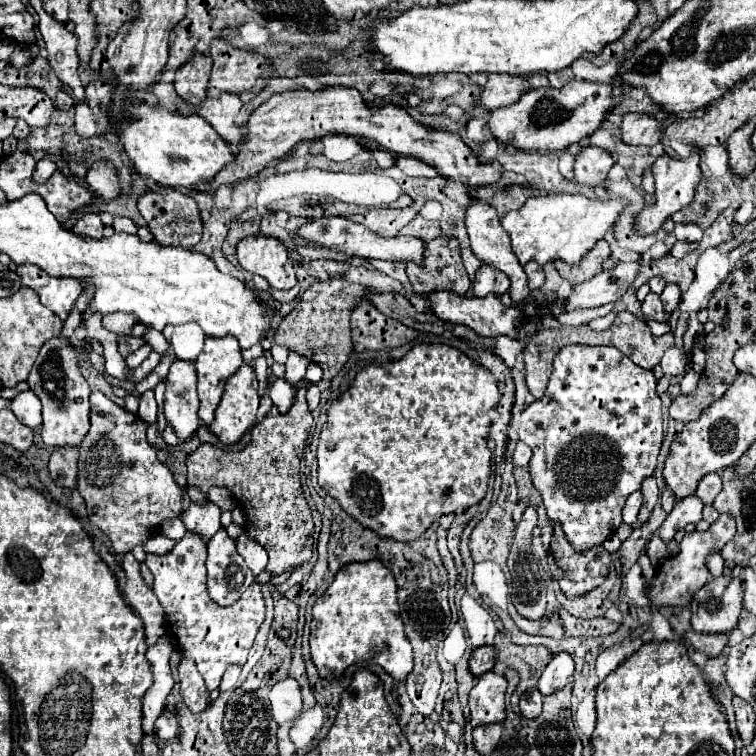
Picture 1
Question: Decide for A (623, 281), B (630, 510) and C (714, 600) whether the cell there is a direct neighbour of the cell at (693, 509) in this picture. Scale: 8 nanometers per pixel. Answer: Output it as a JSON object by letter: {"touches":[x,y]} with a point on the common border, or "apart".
{"A":"apart","B":"apart","C":"apart"}

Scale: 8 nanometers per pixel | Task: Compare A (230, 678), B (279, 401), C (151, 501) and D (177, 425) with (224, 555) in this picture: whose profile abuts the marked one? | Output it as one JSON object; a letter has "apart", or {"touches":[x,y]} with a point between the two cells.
{"A":"apart","B":"apart","C":"apart","D":"apart"}

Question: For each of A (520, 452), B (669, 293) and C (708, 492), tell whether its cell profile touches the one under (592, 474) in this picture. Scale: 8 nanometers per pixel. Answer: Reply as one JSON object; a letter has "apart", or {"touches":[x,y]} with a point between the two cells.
{"A":{"touches":[531,451]},"B":"apart","C":"apart"}

